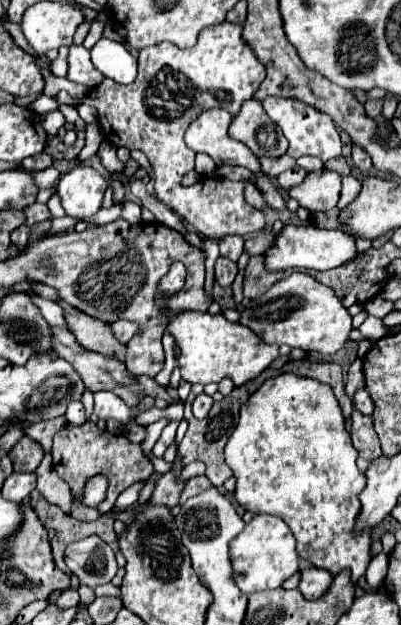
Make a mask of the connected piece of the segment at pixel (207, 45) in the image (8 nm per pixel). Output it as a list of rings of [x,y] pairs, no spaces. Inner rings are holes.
[[[225,21],[203,29],[197,43],[189,49],[179,49],[171,43],[145,47],[139,53],[139,73],[131,85],[103,79],[103,83],[93,87],[83,99],[59,93],[57,101],[67,105],[77,105],[79,101],[93,105],[99,113],[105,139],[113,147],[143,151],[155,171],[155,197],[183,217],[191,229],[205,237],[223,237],[231,233],[247,235],[263,229],[265,217],[261,209],[245,201],[243,181],[214,177],[214,180],[202,179],[189,187],[183,185],[183,175],[195,169],[196,156],[185,145],[183,133],[203,109],[221,107],[235,115],[241,103],[253,97],[263,79],[265,67],[241,39],[241,25]]]

